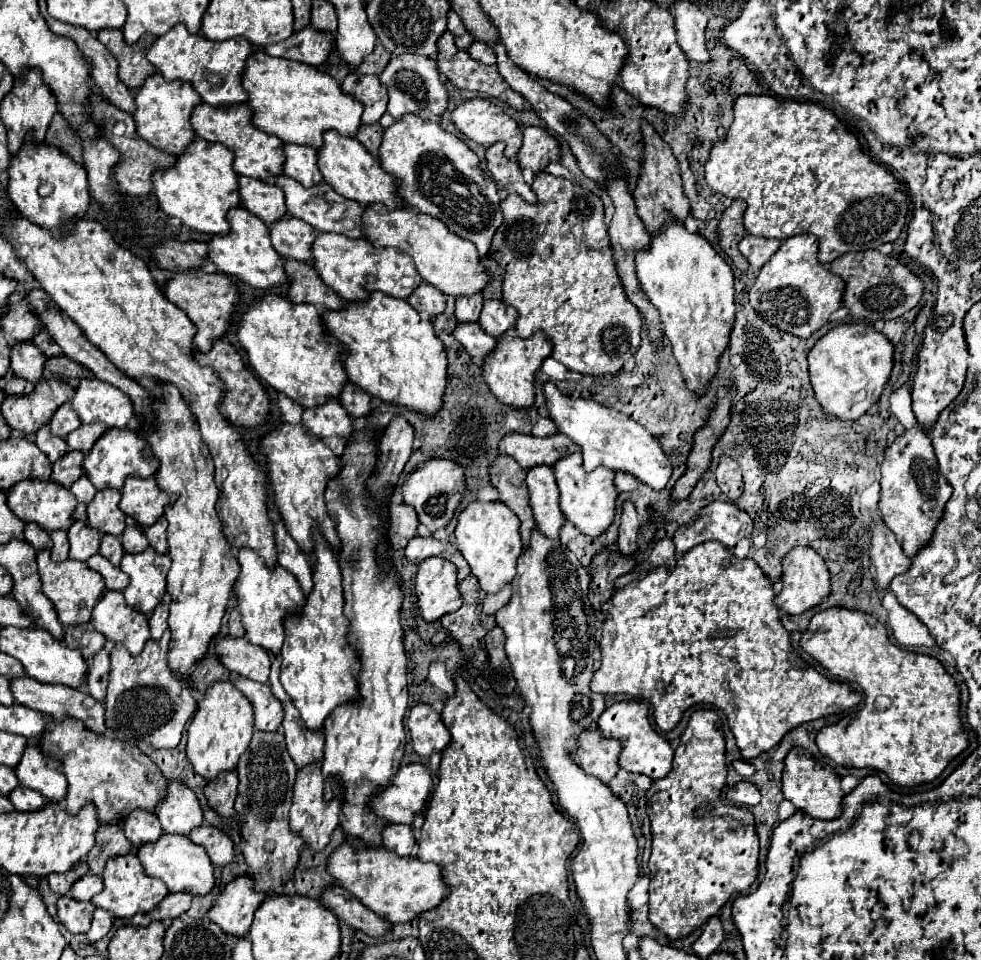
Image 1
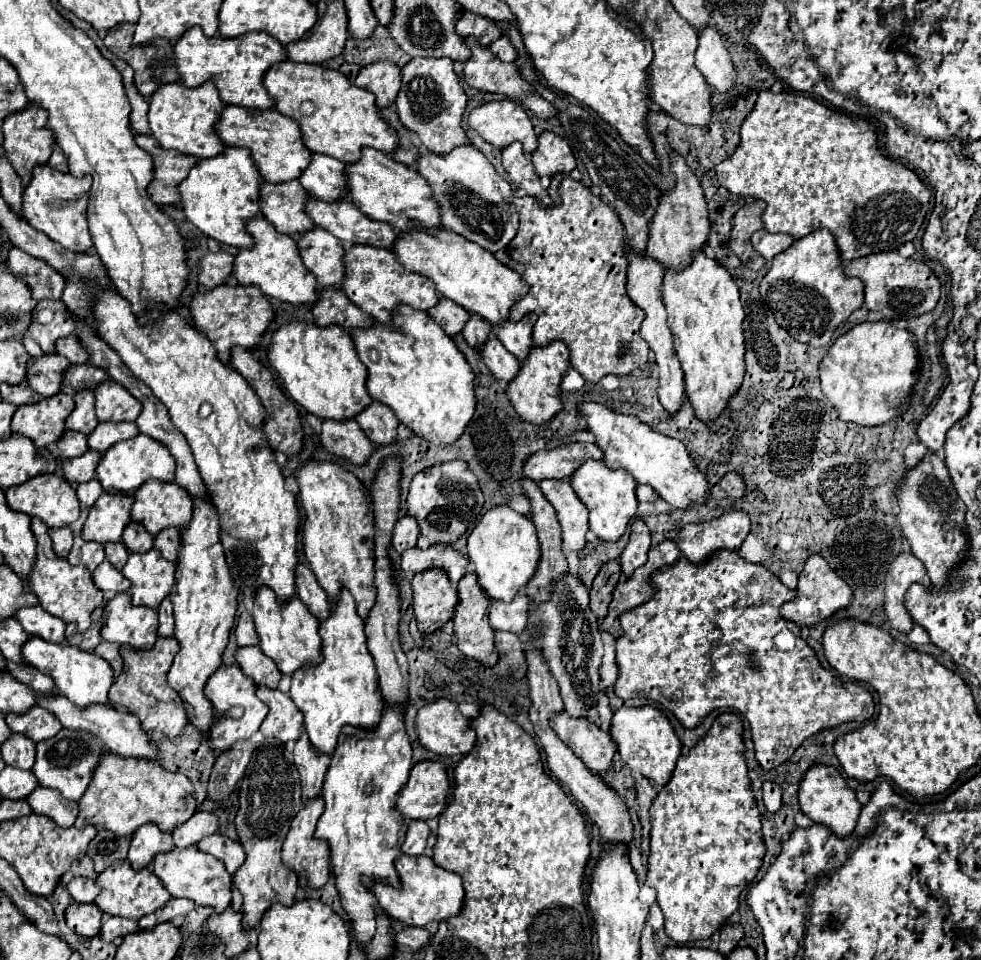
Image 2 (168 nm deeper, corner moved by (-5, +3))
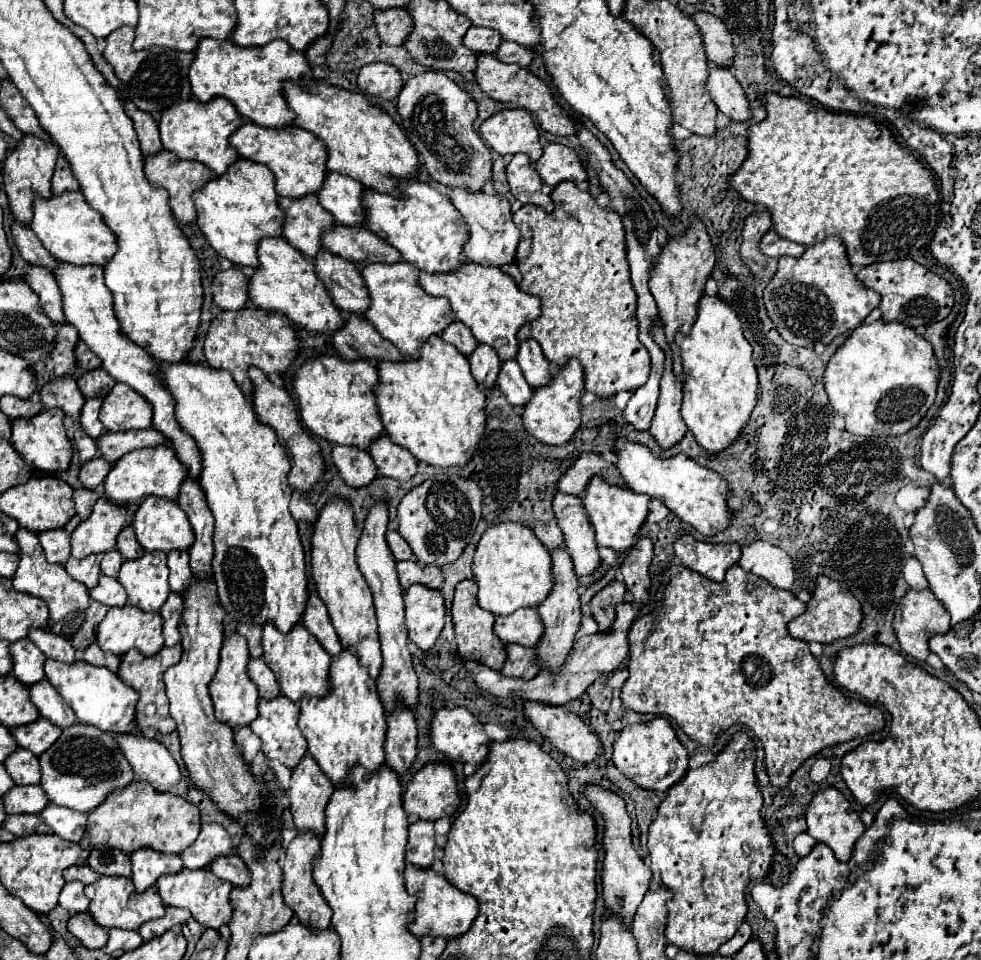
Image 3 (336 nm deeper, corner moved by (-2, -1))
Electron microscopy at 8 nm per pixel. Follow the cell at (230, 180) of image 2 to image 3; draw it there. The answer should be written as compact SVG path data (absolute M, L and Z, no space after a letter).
M240 158L228 170L228 174L210 180L202 190L194 194L198 210L198 228L208 238L218 256L228 258L236 266L258 268L258 244L264 238L282 236L282 208L278 206L278 194L274 190L274 174L264 166Z

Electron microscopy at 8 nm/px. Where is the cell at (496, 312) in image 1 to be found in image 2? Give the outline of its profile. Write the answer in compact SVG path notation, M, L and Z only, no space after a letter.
M525 314L525 318L521 318L521 322L505 320L505 322L501 322L501 326L491 326L491 332L495 334L495 338L501 340L501 344L511 354L515 354L519 360L523 360L533 346L531 328L533 328L535 320L537 320L535 314Z

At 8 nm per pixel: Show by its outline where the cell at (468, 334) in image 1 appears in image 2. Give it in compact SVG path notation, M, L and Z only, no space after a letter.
M489 338L485 344L481 344L479 354L485 366L495 374L495 378L509 382L519 370L519 360L513 358L513 354L509 354L497 338Z

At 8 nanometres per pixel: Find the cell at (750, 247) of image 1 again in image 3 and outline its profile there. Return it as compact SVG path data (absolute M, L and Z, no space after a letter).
M770 230L760 242L760 250L766 256L772 256L772 258L780 258L780 256L794 256L794 258L798 258L798 256L804 254L806 248L802 244L794 244L790 240L784 240L774 230Z

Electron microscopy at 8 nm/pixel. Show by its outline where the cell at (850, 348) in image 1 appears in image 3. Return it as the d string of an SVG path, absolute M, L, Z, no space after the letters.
M902 322L860 324L826 366L824 388L830 406L846 418L846 430L860 436L900 436L926 416L936 400L940 364L932 344Z

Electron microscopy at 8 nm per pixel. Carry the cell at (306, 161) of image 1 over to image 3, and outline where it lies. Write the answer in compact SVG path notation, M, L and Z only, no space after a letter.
M330 172L318 192L320 204L334 216L340 226L364 226L366 210L362 204L364 186L344 174Z

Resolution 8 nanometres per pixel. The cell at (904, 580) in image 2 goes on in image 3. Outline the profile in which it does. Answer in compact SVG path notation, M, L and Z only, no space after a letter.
M908 590L906 596L902 598L902 602L898 604L896 618L894 618L894 630L896 630L898 642L908 656L912 656L920 662L926 662L926 658L930 654L928 640L936 634L946 634L950 628L952 628L950 626L950 614L946 614L944 606L934 598L934 594L930 590L924 590L924 592Z

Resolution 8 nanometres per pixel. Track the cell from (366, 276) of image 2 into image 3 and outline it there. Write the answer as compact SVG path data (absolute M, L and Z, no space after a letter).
M408 262L368 264L362 270L372 298L372 304L366 312L366 320L370 320L374 328L408 358L420 358L420 346L430 336L440 336L442 330L446 330L446 326L454 322L450 302L446 298L434 298L426 294L418 284L418 274L420 270L416 266L410 266Z

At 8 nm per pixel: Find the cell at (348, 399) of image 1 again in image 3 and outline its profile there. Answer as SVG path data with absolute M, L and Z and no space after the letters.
M386 434L378 438L370 446L368 452L376 462L380 476L388 476L388 478L406 482L416 474L416 468L418 468L416 458L408 450L402 450L400 446L396 446Z

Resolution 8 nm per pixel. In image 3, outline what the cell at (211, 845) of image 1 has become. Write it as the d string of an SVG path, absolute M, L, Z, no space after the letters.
M222 856L216 858L210 866L210 870L220 878L230 882L232 886L250 886L250 872L246 870L246 864L240 856Z

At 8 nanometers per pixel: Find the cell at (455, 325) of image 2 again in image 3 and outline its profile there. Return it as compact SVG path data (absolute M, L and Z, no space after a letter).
M454 322L442 332L442 340L456 346L458 352L462 352L466 358L474 352L474 346L478 346L478 340L470 334L470 330L462 322Z

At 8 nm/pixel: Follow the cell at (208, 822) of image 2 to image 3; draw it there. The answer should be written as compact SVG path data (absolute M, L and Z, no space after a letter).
M204 824L194 846L186 848L180 858L188 870L208 868L218 856L236 854L230 834L220 824Z

